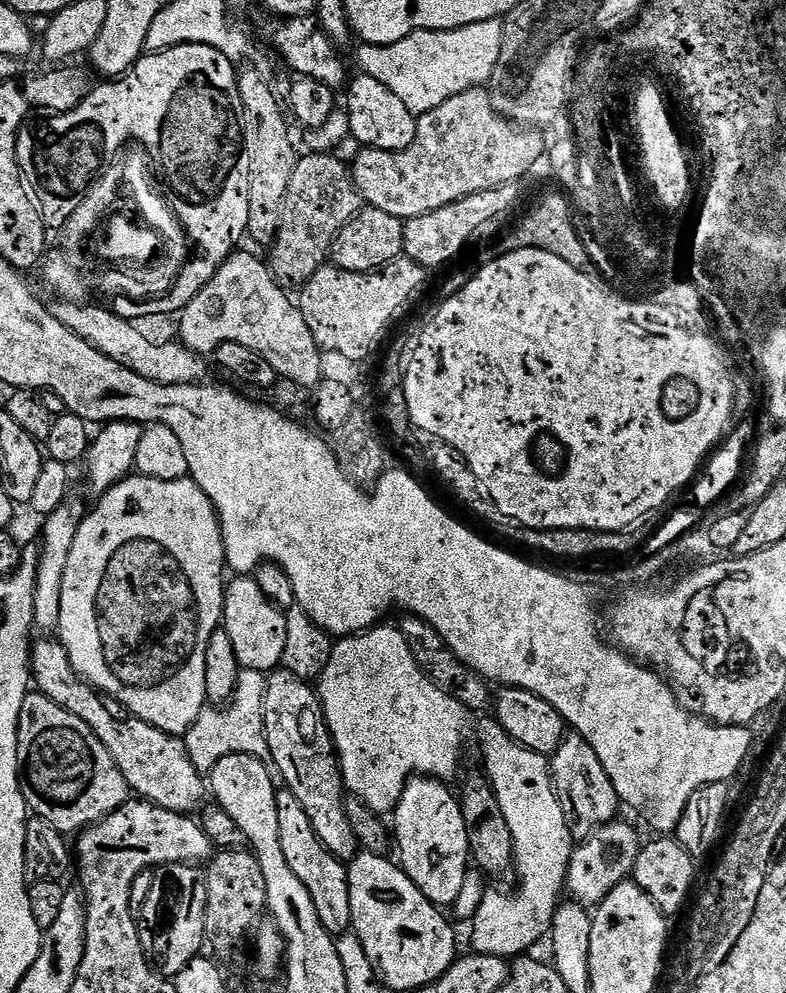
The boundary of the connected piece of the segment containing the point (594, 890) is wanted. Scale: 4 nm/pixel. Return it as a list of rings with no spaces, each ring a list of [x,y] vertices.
[[[613,822],[593,832],[573,851],[572,861],[568,864],[567,891],[571,899],[585,906],[599,906],[614,890],[614,886],[625,883],[638,862],[642,839],[628,824]]]

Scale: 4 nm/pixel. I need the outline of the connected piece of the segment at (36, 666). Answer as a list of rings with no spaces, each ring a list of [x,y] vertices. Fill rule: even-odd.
[[[37,639],[30,653],[30,676],[35,687],[58,706],[70,710],[70,714],[82,718],[82,722],[86,722],[86,726],[94,730],[102,746],[110,750],[110,758],[114,758],[118,770],[122,770],[122,778],[126,778],[129,789],[139,799],[149,800],[151,804],[157,804],[171,812],[195,813],[195,808],[199,809],[205,803],[206,780],[194,766],[183,739],[150,726],[150,722],[135,718],[119,720],[108,709],[109,701],[76,673],[76,668],[59,639],[40,639],[44,640]]]

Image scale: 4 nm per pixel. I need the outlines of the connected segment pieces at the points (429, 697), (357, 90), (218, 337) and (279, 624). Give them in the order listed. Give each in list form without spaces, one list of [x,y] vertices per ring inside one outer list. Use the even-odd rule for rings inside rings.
[[[377,626],[370,628],[366,632],[357,632],[354,636],[345,636],[337,639],[332,645],[330,662],[326,665],[326,670],[322,670],[318,681],[318,695],[320,705],[324,707],[324,717],[328,723],[328,729],[332,735],[332,745],[336,747],[336,758],[340,762],[340,772],[344,776],[344,787],[351,795],[358,797],[370,810],[381,814],[395,813],[396,804],[404,796],[404,787],[408,785],[409,779],[413,776],[430,776],[432,779],[443,781],[451,780],[456,774],[456,767],[460,764],[460,743],[464,740],[464,735],[468,732],[468,719],[470,713],[454,697],[439,688],[433,680],[422,670],[422,666],[416,661],[414,654],[403,632],[399,627],[384,628]]]
[[[356,74],[351,77],[346,88],[347,92],[348,105],[346,105],[346,111],[350,118],[351,139],[357,140],[357,145],[386,150],[387,152],[401,152],[406,150],[406,146],[410,146],[414,142],[417,113],[412,112],[410,106],[406,106],[406,102],[402,102],[402,98],[398,98],[398,94],[394,94],[394,90],[390,90],[390,86],[386,86],[386,82],[380,82],[378,78]]]
[[[237,250],[218,274],[202,286],[194,302],[179,313],[179,343],[201,354],[215,354],[218,346],[226,342],[250,346],[250,350],[262,354],[262,358],[274,366],[281,381],[289,380],[300,388],[315,389],[325,375],[325,357],[314,342],[314,334],[310,334],[310,326],[306,326],[306,318],[302,318],[293,297],[291,300],[283,291],[287,292],[265,261],[263,264],[252,252]]]
[[[240,574],[235,577],[236,581],[229,583],[224,590],[224,614],[222,617],[222,631],[226,637],[230,656],[240,663],[243,670],[254,670],[271,674],[282,665],[282,653],[286,651],[286,618],[285,609],[274,606],[266,594],[262,594],[262,586],[251,575]]]

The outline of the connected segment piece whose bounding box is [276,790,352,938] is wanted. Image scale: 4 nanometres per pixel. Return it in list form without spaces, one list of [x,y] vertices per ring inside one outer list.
[[[287,790],[277,791],[278,802],[278,838],[282,841],[282,854],[290,870],[298,874],[302,886],[314,901],[314,910],[318,910],[318,922],[326,926],[326,930],[334,938],[352,932],[352,915],[350,914],[350,882],[348,881],[348,864],[339,860],[314,834],[314,826],[310,826],[310,818],[306,818],[306,810],[302,810],[302,802],[294,798]]]

